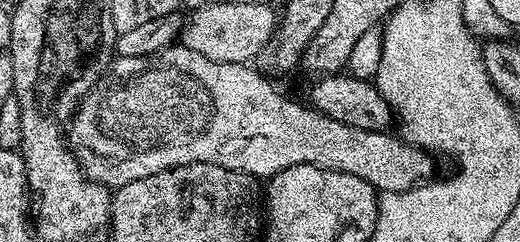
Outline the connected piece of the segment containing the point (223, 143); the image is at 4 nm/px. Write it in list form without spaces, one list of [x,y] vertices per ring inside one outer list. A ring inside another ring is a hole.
[[[169,46],[144,57],[117,55],[106,78],[101,78],[80,101],[66,140],[84,175],[109,190],[119,188],[122,182],[146,178],[183,164],[217,164],[257,178],[271,178],[290,166],[309,164],[354,174],[354,178],[370,182],[380,194],[405,192],[433,179],[433,157],[425,149],[407,144],[399,135],[358,130],[311,107],[303,108],[298,101],[287,100],[272,84],[275,83],[269,77],[248,64],[214,62],[183,46]]]

